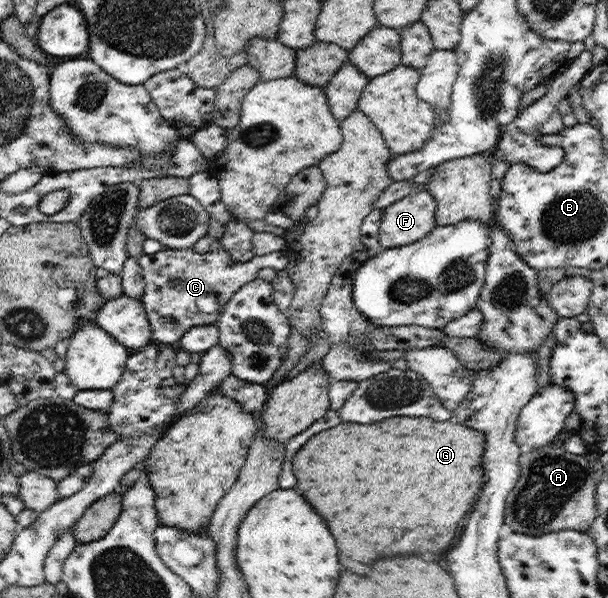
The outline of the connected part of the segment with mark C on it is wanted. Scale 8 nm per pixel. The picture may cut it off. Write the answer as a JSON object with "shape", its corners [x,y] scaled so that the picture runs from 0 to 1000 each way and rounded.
{"shape":[[[337,395],[316,415],[270,415],[260,423],[237,425],[229,431],[227,441],[238,470],[238,485],[232,500],[245,533],[248,567],[265,575],[281,575],[296,570],[314,547],[352,542],[387,490],[400,477],[423,467],[428,450],[447,446],[454,455],[465,453],[474,446],[474,430],[465,416],[441,426],[419,428],[403,440],[391,440],[365,413],[362,400]]]}

